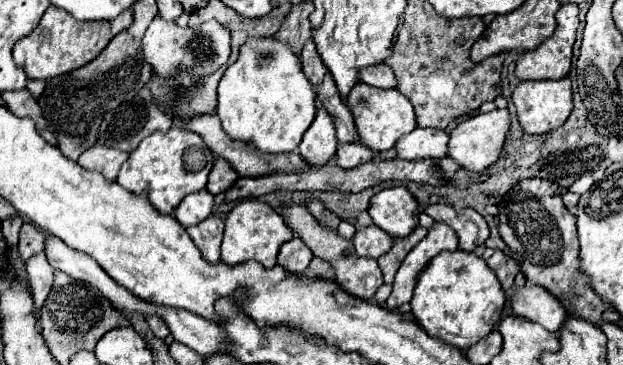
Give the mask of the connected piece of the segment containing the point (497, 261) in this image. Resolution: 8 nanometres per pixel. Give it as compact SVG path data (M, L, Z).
M496 250L496 252L488 258L488 266L496 272L498 280L502 282L502 288L504 288L504 290L510 290L512 284L514 284L516 274L520 272L520 264L518 264L514 258L506 256L504 252Z

